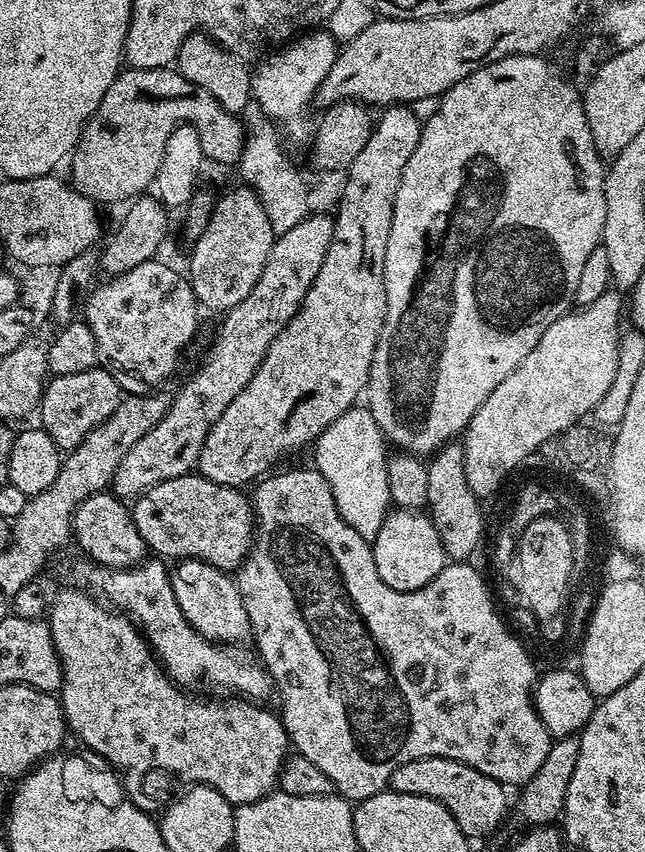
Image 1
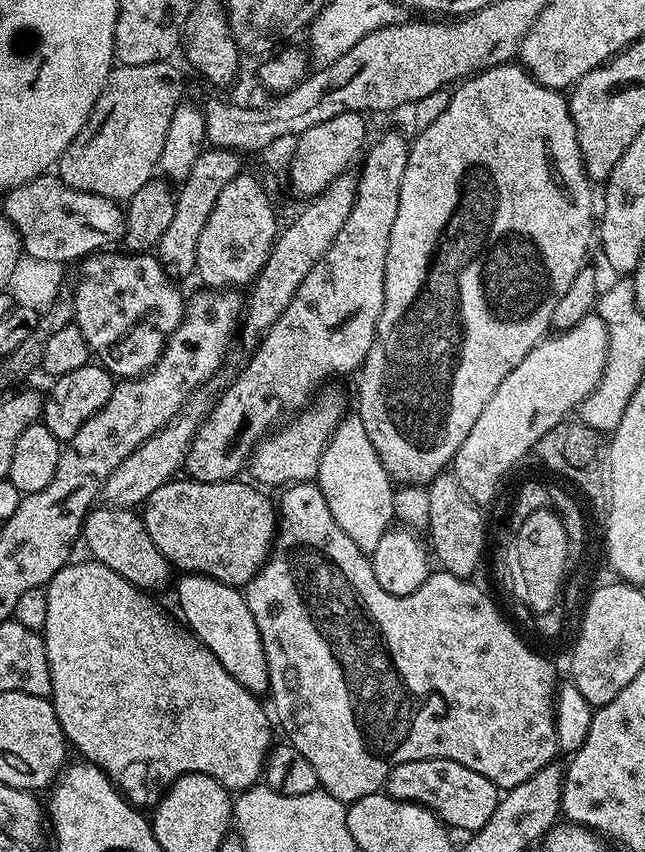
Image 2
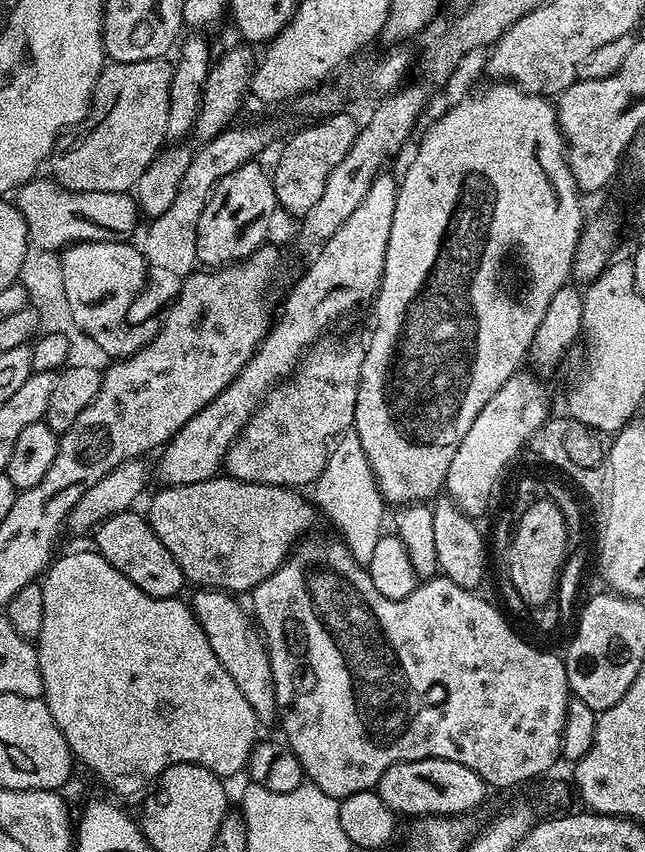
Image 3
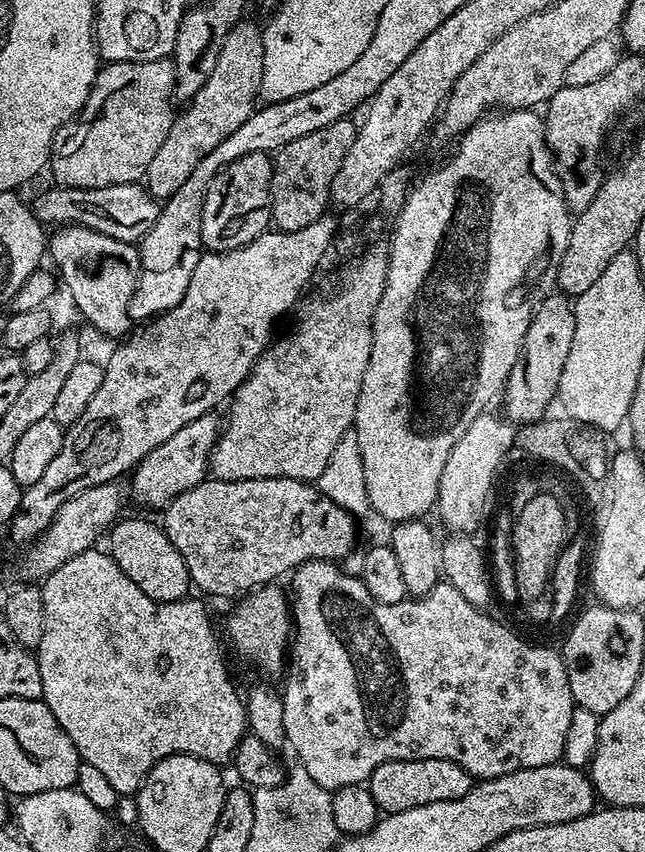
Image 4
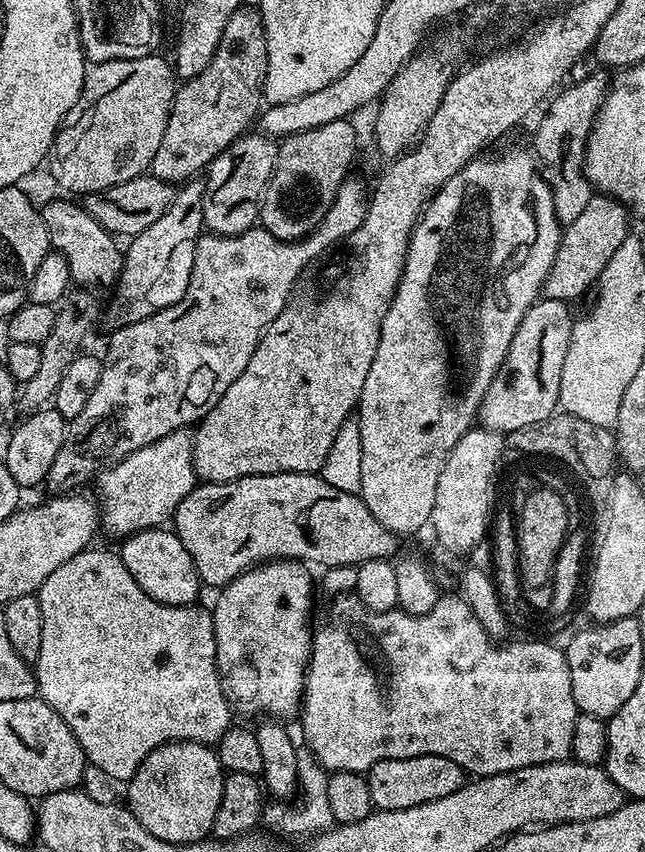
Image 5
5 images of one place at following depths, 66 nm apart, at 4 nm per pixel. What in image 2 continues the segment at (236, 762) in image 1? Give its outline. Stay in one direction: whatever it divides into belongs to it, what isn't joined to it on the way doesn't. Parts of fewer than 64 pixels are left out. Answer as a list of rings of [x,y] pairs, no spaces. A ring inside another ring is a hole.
[[[91,558],[83,559],[84,560],[78,561],[79,559],[77,559],[75,562],[70,562],[65,568],[58,570],[58,574],[54,574],[54,578],[50,578],[50,582],[46,586],[46,626],[44,627],[42,635],[44,637],[44,645],[46,646],[46,658],[48,659],[48,669],[50,670],[50,682],[52,683],[52,695],[50,699],[54,706],[54,710],[56,711],[58,722],[64,731],[65,741],[67,741],[75,751],[77,748],[77,750],[84,755],[81,757],[83,757],[87,763],[97,764],[98,767],[108,775],[109,780],[116,785],[117,789],[119,789],[119,791],[136,806],[145,806],[144,804],[148,804],[147,806],[155,805],[156,801],[159,800],[162,795],[161,789],[159,787],[156,789],[156,783],[158,783],[159,780],[162,782],[161,785],[167,786],[171,784],[173,780],[177,780],[178,777],[185,776],[191,772],[194,774],[206,774],[210,778],[214,778],[222,787],[228,789],[229,793],[232,794],[239,794],[243,792],[244,789],[253,787],[253,785],[265,775],[265,764],[268,760],[269,753],[274,747],[274,740],[272,740],[272,728],[274,732],[274,724],[270,719],[269,709],[265,707],[265,705],[265,709],[260,705],[261,697],[257,695],[257,693],[246,691],[241,684],[234,682],[234,678],[230,678],[230,674],[226,674],[222,662],[218,662],[218,658],[214,658],[214,654],[201,640],[196,639],[191,632],[185,630],[179,623],[177,623],[178,625],[171,624],[166,617],[160,616],[159,610],[144,597],[147,595],[145,595],[141,589],[134,587],[130,582],[126,582],[126,578],[122,578],[122,574],[114,574],[114,570],[110,570],[110,566],[102,566],[102,562],[98,562],[97,560]]]

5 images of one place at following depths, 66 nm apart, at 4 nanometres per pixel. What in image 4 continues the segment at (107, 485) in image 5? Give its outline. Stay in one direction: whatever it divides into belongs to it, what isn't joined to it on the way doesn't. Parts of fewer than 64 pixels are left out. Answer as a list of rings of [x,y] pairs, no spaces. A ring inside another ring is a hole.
[[[209,414],[194,422],[186,422],[186,426],[182,426],[182,430],[177,430],[170,438],[166,438],[166,442],[162,442],[162,446],[154,446],[154,450],[150,450],[150,454],[146,454],[146,458],[136,465],[130,476],[132,479],[130,492],[131,495],[132,492],[136,495],[138,503],[145,504],[148,508],[163,509],[175,496],[198,486],[205,480],[210,472],[212,447],[216,445],[216,437],[222,431],[221,421],[216,421],[214,417],[215,415]]]

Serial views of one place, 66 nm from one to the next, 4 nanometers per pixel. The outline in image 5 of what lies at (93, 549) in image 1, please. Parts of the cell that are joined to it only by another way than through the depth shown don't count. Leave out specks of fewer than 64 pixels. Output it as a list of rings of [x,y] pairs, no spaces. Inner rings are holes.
[[[167,527],[147,528],[141,532],[123,537],[121,548],[118,548],[120,561],[130,570],[130,578],[154,598],[154,602],[162,602],[166,606],[186,606],[195,604],[201,599],[202,585],[200,575],[194,566],[194,558],[186,551],[186,546],[176,536],[175,531]]]

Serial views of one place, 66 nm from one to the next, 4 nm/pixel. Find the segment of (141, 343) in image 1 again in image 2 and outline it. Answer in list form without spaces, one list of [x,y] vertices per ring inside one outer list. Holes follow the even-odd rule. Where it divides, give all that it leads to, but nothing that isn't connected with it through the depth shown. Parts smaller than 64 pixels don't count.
[[[101,250],[79,265],[80,281],[74,284],[74,322],[82,330],[82,338],[86,338],[89,353],[107,372],[116,378],[139,378],[156,365],[169,336],[182,322],[186,296],[176,289],[177,281],[170,278],[155,255],[112,251],[116,250]],[[147,312],[152,312],[152,320],[140,320]]]

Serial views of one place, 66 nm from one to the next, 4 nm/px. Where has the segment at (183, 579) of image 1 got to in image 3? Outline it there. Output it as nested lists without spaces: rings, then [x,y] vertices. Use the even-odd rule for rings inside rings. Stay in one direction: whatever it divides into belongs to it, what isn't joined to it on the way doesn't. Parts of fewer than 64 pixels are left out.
[[[205,588],[197,593],[197,596],[190,600],[190,607],[198,618],[206,639],[210,641],[210,650],[214,650],[218,662],[222,662],[222,670],[226,670],[226,674],[234,678],[234,686],[238,686],[246,702],[250,702],[257,721],[261,725],[275,725],[278,713],[274,690],[274,670],[272,659],[268,657],[267,647],[257,625],[250,619],[246,608],[246,613],[244,613],[244,608],[236,601],[239,599],[235,595],[222,592],[218,588]]]

